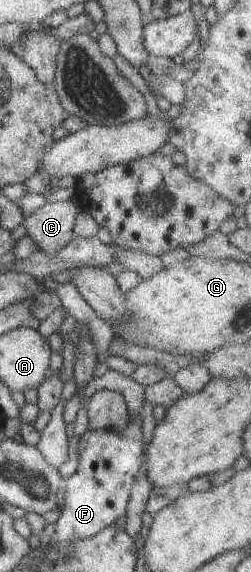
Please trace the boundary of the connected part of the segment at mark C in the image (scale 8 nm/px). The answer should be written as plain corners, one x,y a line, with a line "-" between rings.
71,199
58,203
46,203
34,213
23,216
23,227
44,253
52,254
66,247
72,236
77,217
82,213

